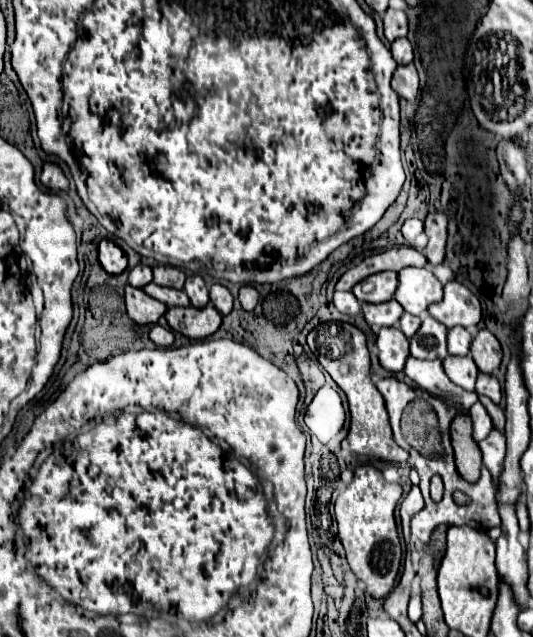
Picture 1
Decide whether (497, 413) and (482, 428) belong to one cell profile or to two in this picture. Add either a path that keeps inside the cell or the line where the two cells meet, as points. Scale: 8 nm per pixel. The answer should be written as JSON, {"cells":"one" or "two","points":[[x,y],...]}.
{"cells":"two","points":[[478,401],[480,401],[484,405],[484,408],[486,408],[486,410],[490,413],[490,416],[493,420],[493,427]]}

